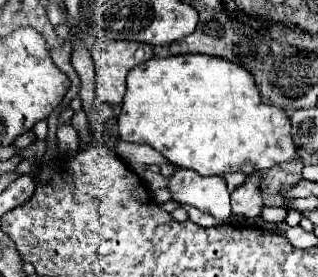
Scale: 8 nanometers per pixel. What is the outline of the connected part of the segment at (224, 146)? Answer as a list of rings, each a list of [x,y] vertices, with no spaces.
[[[165,56],[151,58],[127,74],[127,90],[117,116],[117,134],[123,142],[147,144],[161,152],[171,164],[195,170],[203,176],[223,176],[229,172],[253,174],[281,162],[297,160],[299,154],[289,136],[291,120],[285,110],[263,104],[253,76],[233,62],[205,56]]]

